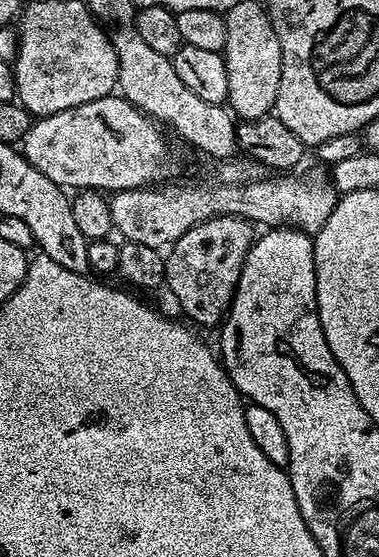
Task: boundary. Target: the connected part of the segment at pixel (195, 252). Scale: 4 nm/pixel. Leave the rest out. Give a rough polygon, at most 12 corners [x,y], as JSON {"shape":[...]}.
{"shape":[[230,213],[168,246],[164,284],[220,326],[255,240]]}

